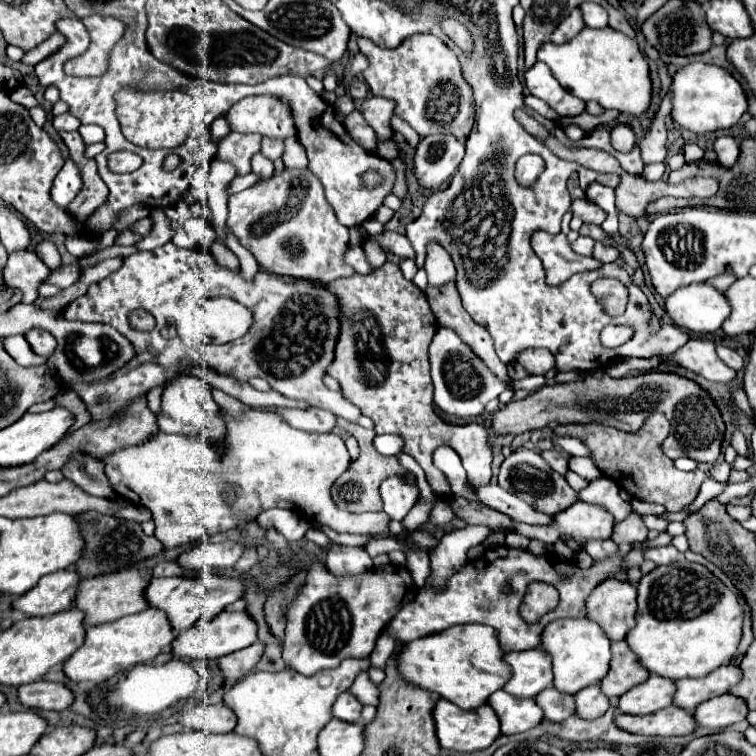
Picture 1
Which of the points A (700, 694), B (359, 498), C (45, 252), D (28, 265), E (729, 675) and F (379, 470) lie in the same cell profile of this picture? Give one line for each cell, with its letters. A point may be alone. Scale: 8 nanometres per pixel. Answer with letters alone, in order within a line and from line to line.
A E
B F
C
D

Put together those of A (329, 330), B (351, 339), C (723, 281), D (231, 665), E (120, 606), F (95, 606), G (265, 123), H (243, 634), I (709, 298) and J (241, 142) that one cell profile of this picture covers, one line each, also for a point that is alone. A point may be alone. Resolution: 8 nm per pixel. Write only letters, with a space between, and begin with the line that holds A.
A
B
C
D
E F
G
H
I
J

